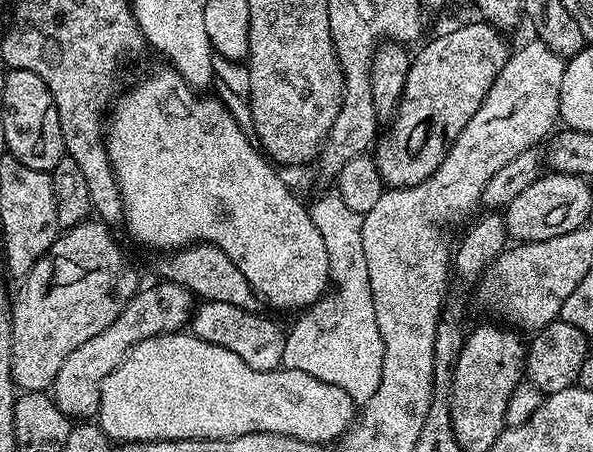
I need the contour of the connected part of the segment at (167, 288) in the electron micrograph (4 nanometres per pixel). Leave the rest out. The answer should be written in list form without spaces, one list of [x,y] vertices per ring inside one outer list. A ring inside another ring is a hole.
[[[161,279],[158,285],[138,288],[135,296],[123,307],[119,319],[107,327],[107,331],[99,331],[95,339],[87,339],[83,347],[75,347],[63,367],[59,367],[59,375],[51,386],[53,402],[70,419],[89,419],[101,406],[101,384],[119,367],[126,355],[143,339],[158,337],[164,333],[175,333],[184,330],[190,324],[195,308],[195,297],[184,285],[176,285]]]

